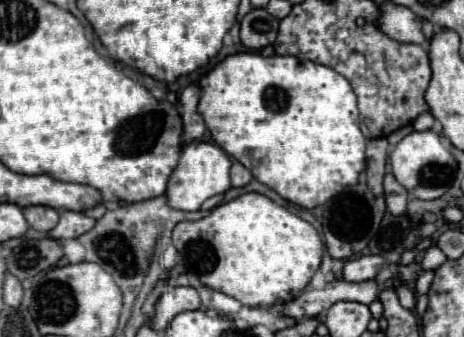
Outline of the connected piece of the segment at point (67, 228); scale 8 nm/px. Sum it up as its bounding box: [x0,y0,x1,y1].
[49,212,95,240]

